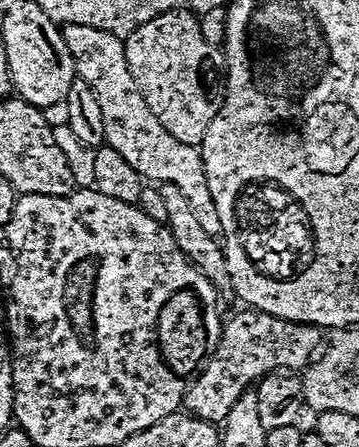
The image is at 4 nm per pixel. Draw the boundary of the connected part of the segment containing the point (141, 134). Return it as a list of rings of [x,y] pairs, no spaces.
[[[71,23],[62,27],[62,36],[64,45],[68,45],[68,53],[72,53],[74,58],[77,78],[87,83],[92,93],[96,93],[100,113],[104,113],[105,146],[116,149],[116,153],[120,153],[120,157],[124,157],[124,161],[128,161],[128,165],[132,165],[143,180],[158,185],[176,185],[176,189],[188,197],[188,205],[192,205],[192,214],[200,221],[201,227],[212,236],[221,236],[220,217],[216,213],[216,201],[212,201],[212,193],[208,190],[202,152],[184,141],[176,141],[176,137],[172,137],[172,133],[156,121],[156,113],[148,109],[128,69],[123,36],[113,35],[104,29],[92,29],[92,25]]]

